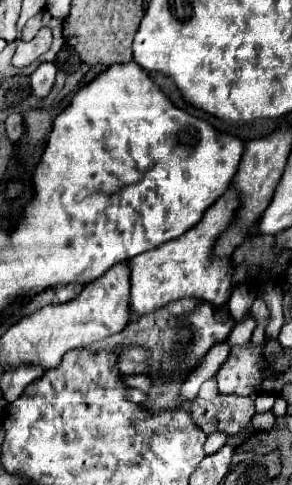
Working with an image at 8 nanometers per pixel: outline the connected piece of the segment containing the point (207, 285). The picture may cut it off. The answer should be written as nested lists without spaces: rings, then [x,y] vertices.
[[[230,188],[226,190],[206,212],[204,218],[186,234],[172,242],[164,242],[156,250],[140,254],[128,260],[130,268],[130,312],[132,314],[150,314],[172,300],[184,296],[204,298],[206,302],[220,306],[230,298],[230,280],[232,280],[232,260],[212,260],[210,252],[214,248],[216,238],[224,232],[230,224],[234,210],[238,208],[236,192]]]

